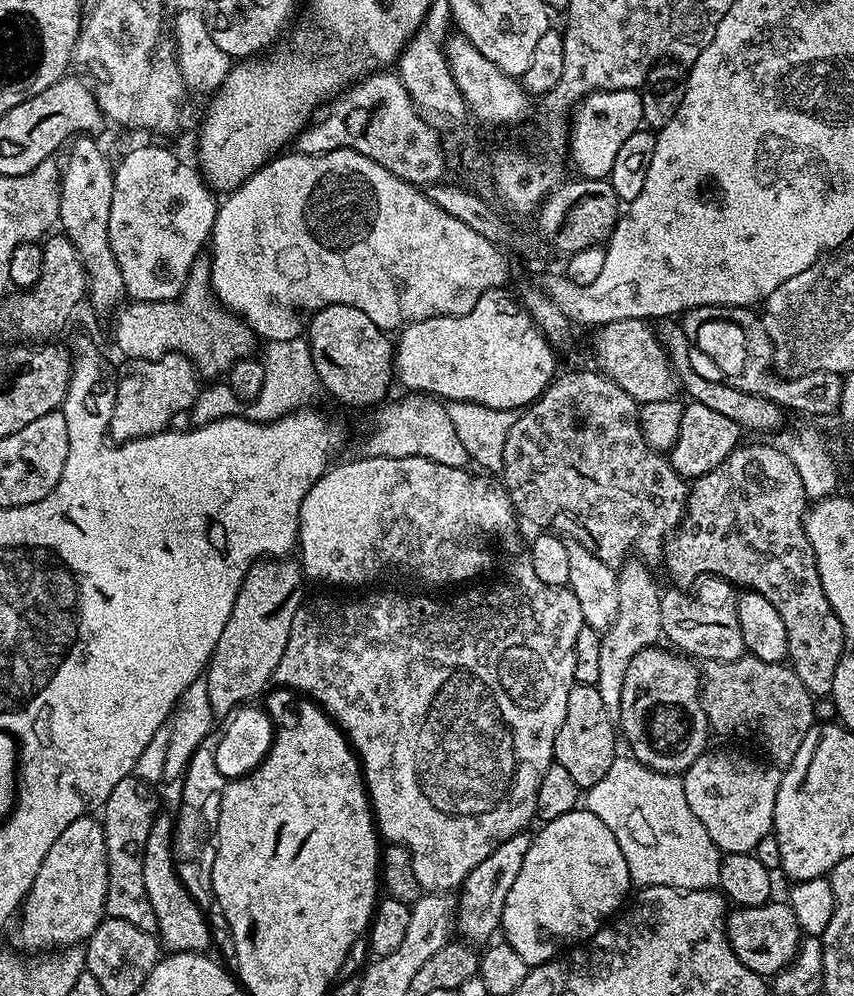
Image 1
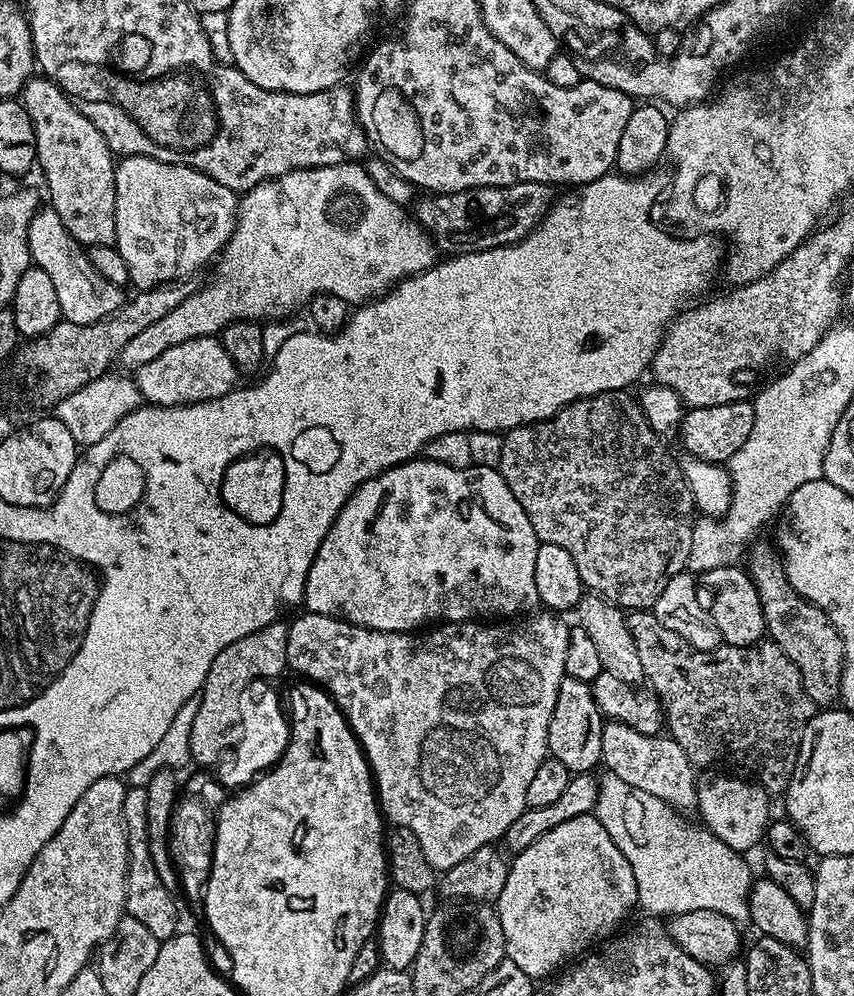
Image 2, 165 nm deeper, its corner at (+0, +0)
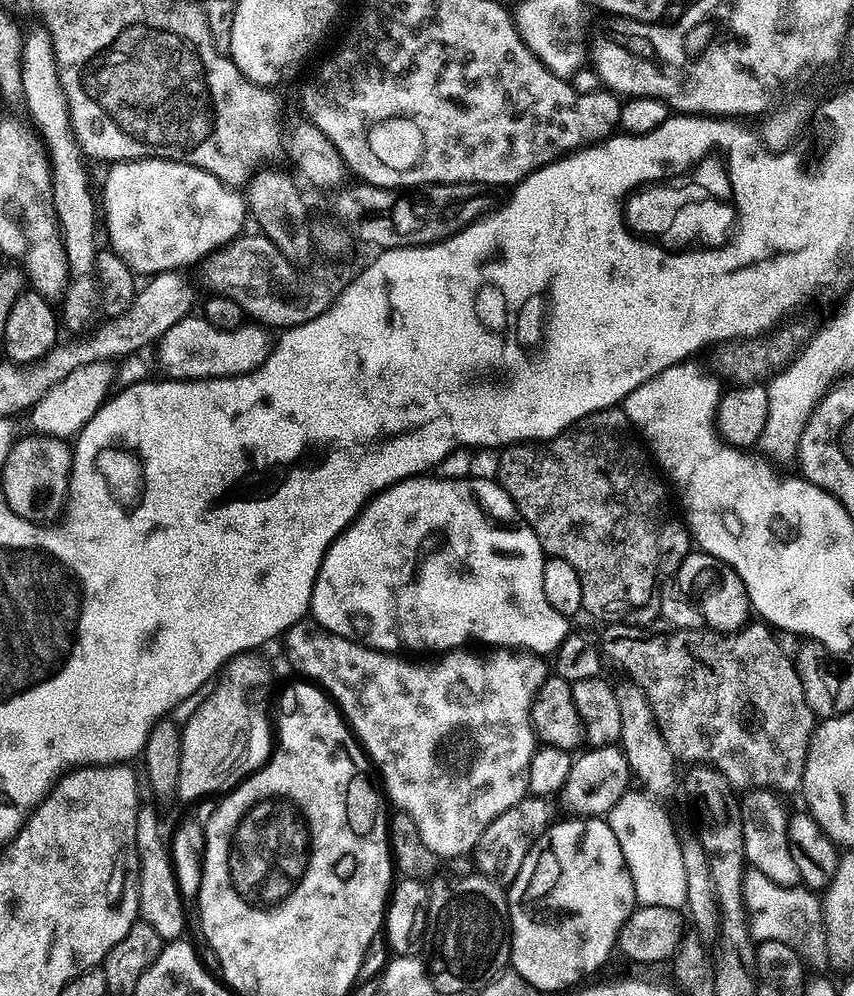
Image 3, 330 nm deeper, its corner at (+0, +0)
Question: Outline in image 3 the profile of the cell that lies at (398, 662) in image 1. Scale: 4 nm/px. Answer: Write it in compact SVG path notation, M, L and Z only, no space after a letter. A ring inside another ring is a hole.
M301 622L288 629L288 660L300 672L305 672L309 681L315 682L328 693L329 697L338 705L343 717L348 721L355 737L360 741L365 752L368 753L379 779L382 781L383 791L387 799L399 811L410 814L414 818L414 826L418 826L418 834L422 834L422 842L430 846L430 850L438 858L444 856L464 856L473 851L477 842L482 838L486 826L498 818L510 806L517 804L529 795L528 791L528 767L530 758L538 747L538 737L532 730L532 700L536 697L536 691L542 686L542 682L550 675L550 668L544 665L543 659L532 654L521 654L516 650L488 650L483 656L480 652L468 652L472 650L453 650L445 652L433 664L415 664L415 659L401 658L399 655L389 652L379 652L377 648L368 648L364 644L355 644L353 640L347 640L341 636L333 636L332 633L323 630L308 632L307 623Z

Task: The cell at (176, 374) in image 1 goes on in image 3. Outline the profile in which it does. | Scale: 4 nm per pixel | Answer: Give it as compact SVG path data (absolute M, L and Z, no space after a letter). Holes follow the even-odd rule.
M193 314L187 316L178 322L174 322L174 326L170 326L170 330L166 330L158 341L158 347L160 347L160 364L164 367L163 375L174 380L211 380L214 376L247 376L252 369L260 364L264 364L266 358L271 355L274 349L274 340L273 338L271 340L268 335L270 335L269 329L255 322L245 322L241 324L239 328L219 328L211 324L210 321L205 320L203 315Z

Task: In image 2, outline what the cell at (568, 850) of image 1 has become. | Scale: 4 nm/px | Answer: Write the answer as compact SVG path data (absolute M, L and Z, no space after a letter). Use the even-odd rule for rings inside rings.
M592 814L570 818L570 822L546 830L538 842L511 857L506 886L502 886L498 901L505 957L512 960L514 966L526 970L530 977L551 977L561 966L575 961L597 942L603 941L613 931L611 928L637 904L634 870L630 870L626 854L614 846L614 838L606 834L606 826L602 826Z

